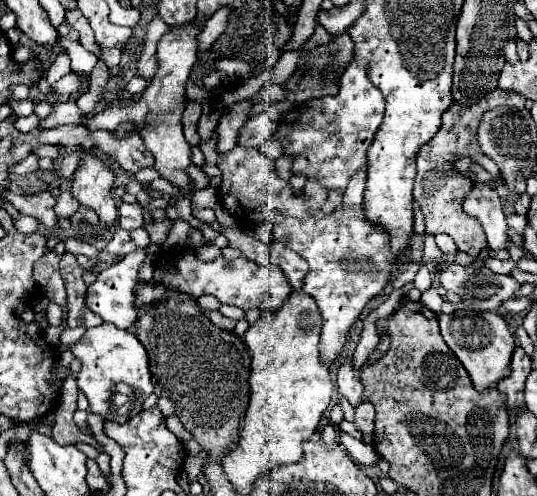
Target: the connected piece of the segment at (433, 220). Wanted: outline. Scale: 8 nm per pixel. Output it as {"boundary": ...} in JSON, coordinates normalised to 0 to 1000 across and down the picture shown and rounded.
{"boundary":[[[924,177],[920,194],[901,194],[901,198],[886,202],[879,214],[842,210],[831,222],[831,230],[823,234],[823,254],[812,266],[812,274],[793,294],[782,294],[782,302],[775,310],[778,351],[771,363],[771,415],[782,419],[790,431],[793,468],[804,468],[804,472],[831,468],[834,476],[842,476],[853,504],[868,508],[879,520],[886,520],[894,512],[894,504],[905,500],[905,476],[901,476],[894,448],[886,448],[883,440],[875,440],[860,427],[860,403],[875,387],[879,367],[845,343],[845,323],[857,315],[872,315],[883,327],[898,331],[898,339],[905,339],[912,351],[924,351],[924,331],[912,319],[905,319],[890,294],[886,258],[890,258],[898,230],[909,218],[939,214],[939,210],[953,214],[953,198],[961,198],[961,190]]]}

